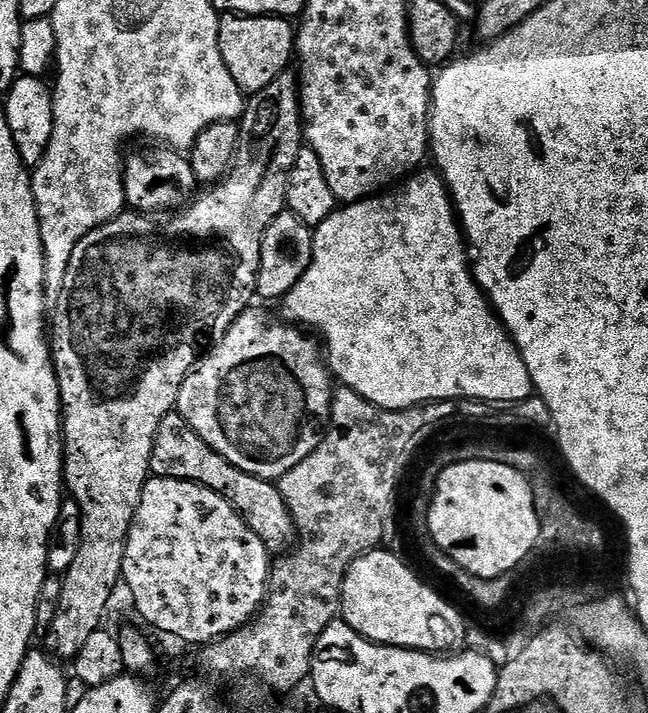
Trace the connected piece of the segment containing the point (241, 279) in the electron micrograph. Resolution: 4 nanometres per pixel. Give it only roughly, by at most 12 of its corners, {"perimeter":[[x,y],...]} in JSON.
{"perimeter":[[297,77],[228,174],[70,254],[50,320],[80,545],[43,647],[122,584],[158,426],[256,296]]}

